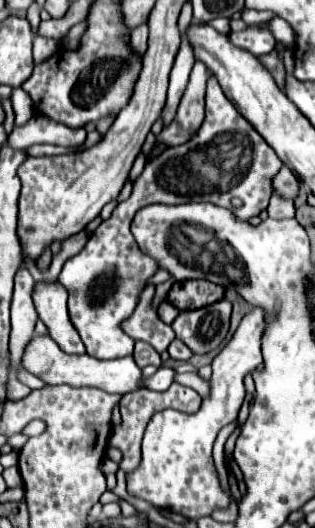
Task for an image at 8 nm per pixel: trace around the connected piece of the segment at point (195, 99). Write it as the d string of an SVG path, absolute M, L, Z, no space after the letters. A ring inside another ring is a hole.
M194 63L190 81L186 85L184 97L180 101L178 113L168 129L158 135L158 143L168 143L170 147L186 143L204 121L204 91L208 81L208 69L204 63Z

